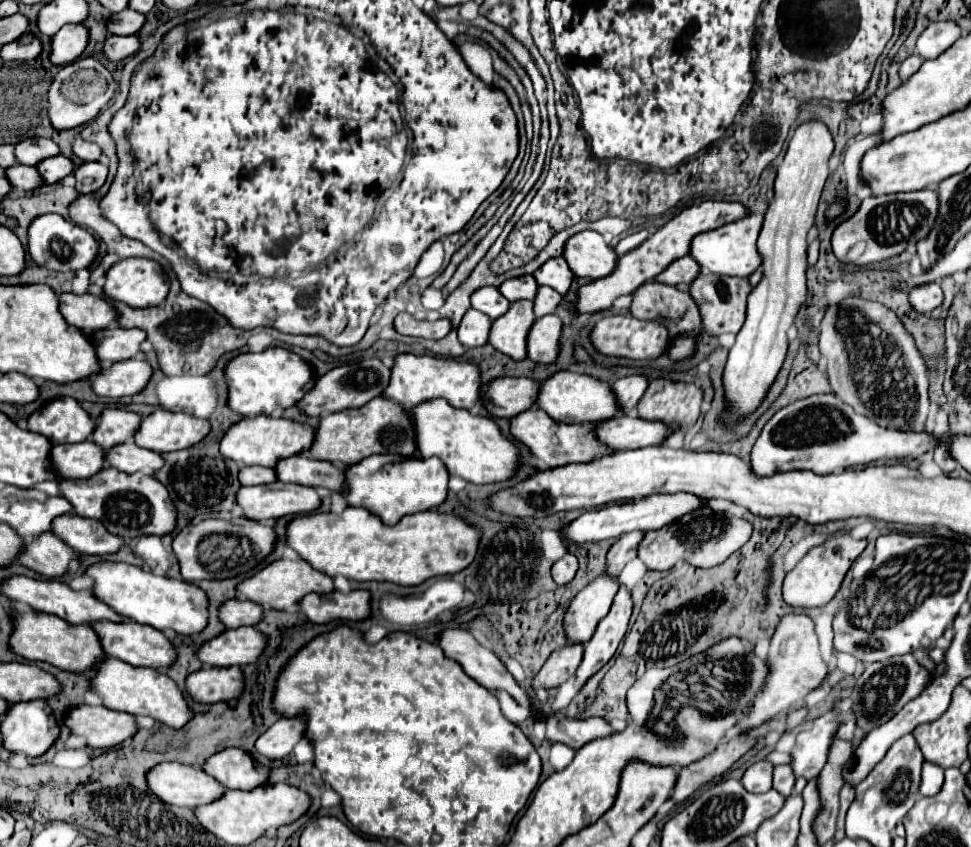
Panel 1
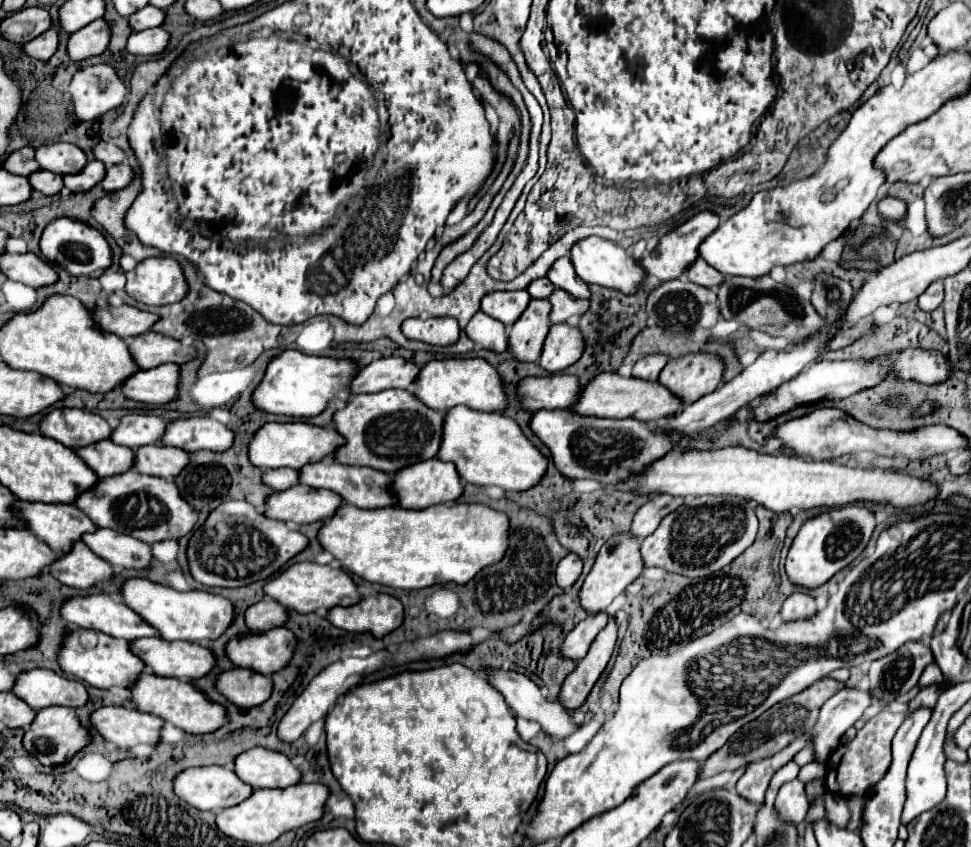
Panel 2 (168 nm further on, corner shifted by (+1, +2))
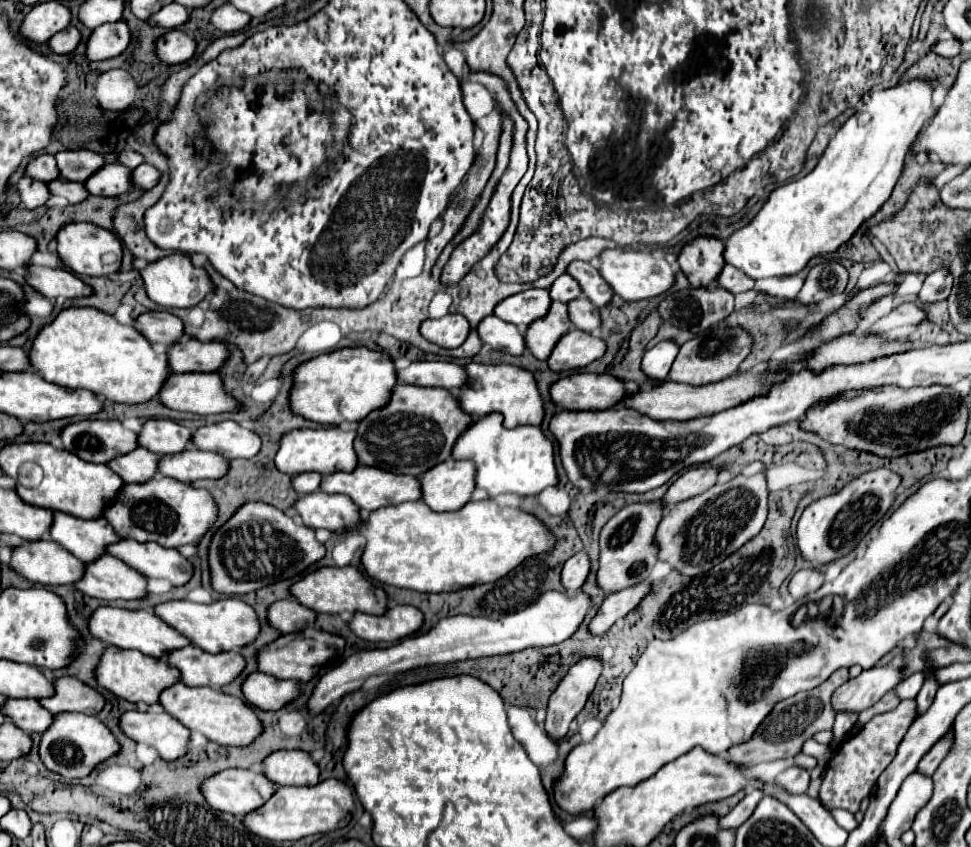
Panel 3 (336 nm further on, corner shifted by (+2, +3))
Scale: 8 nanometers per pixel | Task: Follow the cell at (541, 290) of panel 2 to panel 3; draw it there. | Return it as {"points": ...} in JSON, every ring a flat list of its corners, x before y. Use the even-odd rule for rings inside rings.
{"points":[[562,274,558,276,552,286,548,288,550,292,550,298,552,300,560,300,560,302,568,302,568,300,574,300,578,298,582,292,580,292,580,286,576,286,574,280,570,280,568,274]]}

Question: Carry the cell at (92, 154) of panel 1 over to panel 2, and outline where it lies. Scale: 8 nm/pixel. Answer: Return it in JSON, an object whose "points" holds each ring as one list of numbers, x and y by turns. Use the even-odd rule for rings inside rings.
{"points":[[97,143,93,151,95,151,95,159,105,161,107,167,109,167,109,165,119,165,119,163,123,163,123,159,125,159,123,149,119,149,119,147,113,145,113,143]]}

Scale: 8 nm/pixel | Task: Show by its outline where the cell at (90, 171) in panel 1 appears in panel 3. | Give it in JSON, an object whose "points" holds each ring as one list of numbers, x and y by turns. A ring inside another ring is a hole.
{"points":[[140,164,138,168,132,170,130,178,132,178,134,188,138,188,138,190,150,190,158,182,160,172,154,166,150,166,150,164]]}

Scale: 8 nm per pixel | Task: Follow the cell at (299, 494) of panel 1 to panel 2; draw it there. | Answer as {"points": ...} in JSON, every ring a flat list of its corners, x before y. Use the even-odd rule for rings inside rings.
{"points":[[295,485,293,489,273,493,267,499,265,515,279,521,295,521,295,523,315,523,327,521,339,507,343,499,337,493,327,489,313,489,307,485]]}

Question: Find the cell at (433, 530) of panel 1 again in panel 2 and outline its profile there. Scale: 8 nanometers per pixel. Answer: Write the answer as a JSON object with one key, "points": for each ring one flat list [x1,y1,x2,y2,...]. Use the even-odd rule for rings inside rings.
{"points":[[345,503,321,527,319,543,323,549,333,553,333,557,341,561,347,571,371,583,393,589,425,589,443,583,465,585,481,569,505,557,505,549,509,547,509,517,503,511,495,511,483,503,445,503,427,507,423,511,409,511,403,507,357,509]]}

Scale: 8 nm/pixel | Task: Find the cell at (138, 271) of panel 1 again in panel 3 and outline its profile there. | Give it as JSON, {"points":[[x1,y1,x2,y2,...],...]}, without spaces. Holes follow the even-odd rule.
{"points":[[170,254,156,262,150,262,144,270,140,270,140,276,148,298,164,308,192,308,208,292,212,292,212,282,208,280,204,268,194,268,186,254]]}

